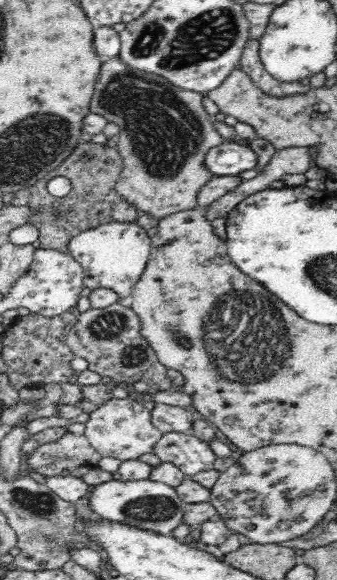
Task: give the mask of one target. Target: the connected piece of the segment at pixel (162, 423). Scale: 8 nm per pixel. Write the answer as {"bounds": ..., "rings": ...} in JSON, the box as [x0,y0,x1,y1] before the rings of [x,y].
{"bounds":[152,403,195,433],"rings":[[[156,403],[152,413],[152,423],[156,429],[165,433],[190,433],[195,417],[189,409]]]}

